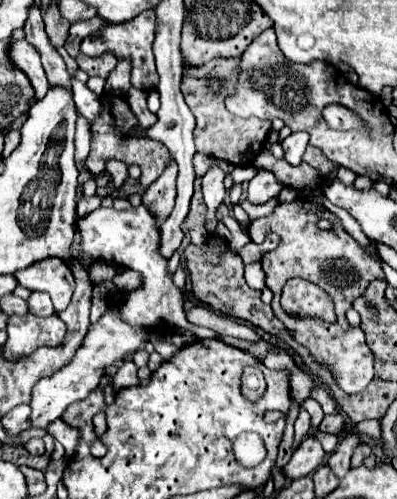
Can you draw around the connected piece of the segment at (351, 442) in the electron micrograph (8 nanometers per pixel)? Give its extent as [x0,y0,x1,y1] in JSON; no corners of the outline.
[328,433,360,479]

